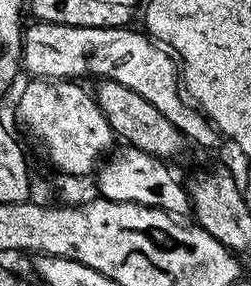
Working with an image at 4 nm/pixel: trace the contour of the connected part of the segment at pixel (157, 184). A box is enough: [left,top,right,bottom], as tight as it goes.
[98,147,191,215]

